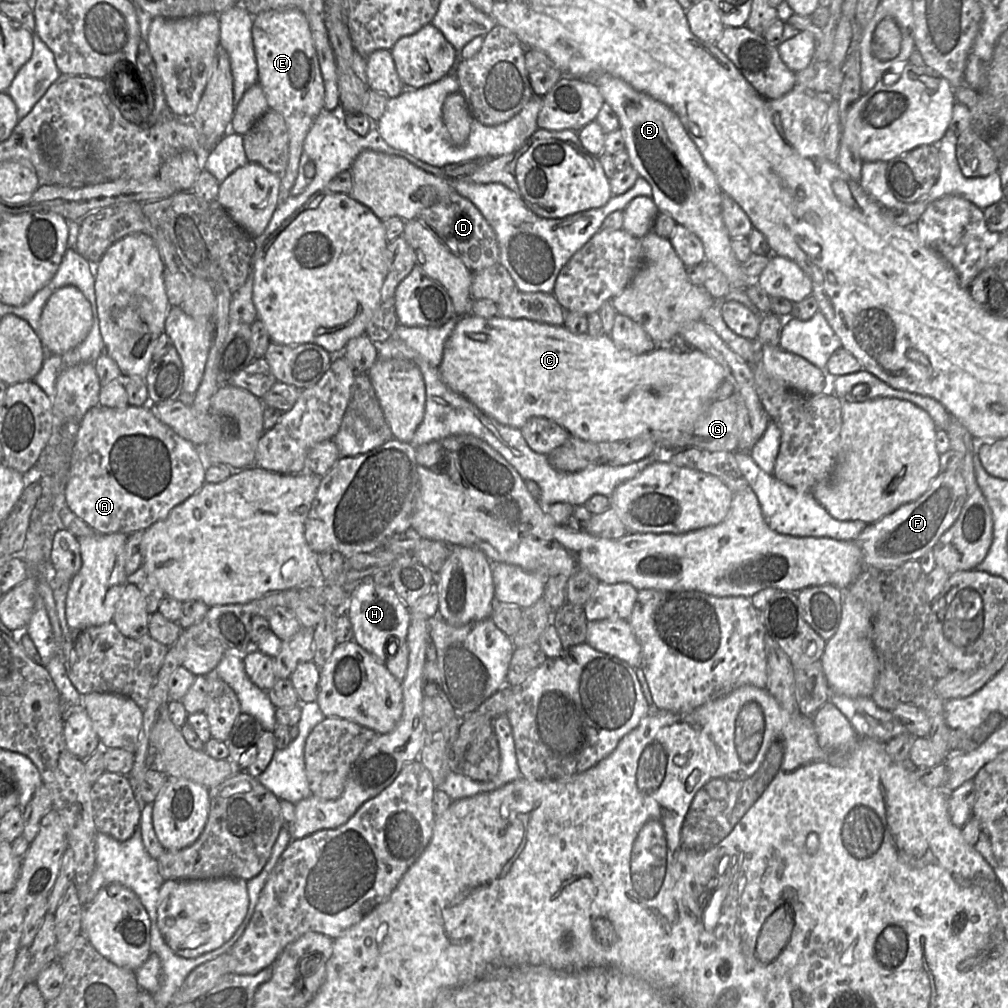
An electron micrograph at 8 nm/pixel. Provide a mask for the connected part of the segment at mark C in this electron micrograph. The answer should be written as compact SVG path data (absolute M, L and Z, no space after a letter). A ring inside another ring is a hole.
M465 315L465 316L459 317L459 320L457 322L457 325L454 331L452 332L452 334L450 335L450 337L447 339L445 343L443 358L440 365L438 366L438 369L439 369L441 378L452 390L464 395L483 412L485 412L489 416L493 417L500 423L505 424L507 426L521 429L531 417L536 417L536 416L545 417L557 422L559 425L565 428L570 435L576 436L586 441L591 441L591 442L619 441L621 442L621 441L635 438L638 436L651 436L656 441L658 447L663 448L662 450L680 450L682 448L692 448L692 447L688 447L688 444L689 444L689 439L691 438L691 435L694 430L695 422L697 421L698 417L704 412L706 406L713 401L713 397L716 390L721 385L721 383L723 383L726 379L723 367L713 357L697 349L677 349L677 348L670 347L670 344L667 344L665 346L657 346L653 351L649 353L637 355L637 354L633 354L628 350L619 349L618 347L616 347L610 335L606 335L603 333L598 336L591 336L588 333L577 335L570 332L567 328L564 327L564 325L553 326L553 325L543 324L543 323L539 323L539 322L528 320L528 319L509 319L501 316L495 316L492 318L480 318L480 317L475 317L471 315Z

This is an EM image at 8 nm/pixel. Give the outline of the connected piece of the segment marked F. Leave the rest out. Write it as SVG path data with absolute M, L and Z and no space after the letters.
M960 470L940 472L917 500L901 505L879 521L868 524L861 532L856 541L862 550L864 570L870 567L894 568L909 560L919 560L927 551L932 550L941 535L954 524L966 498L967 489Z

